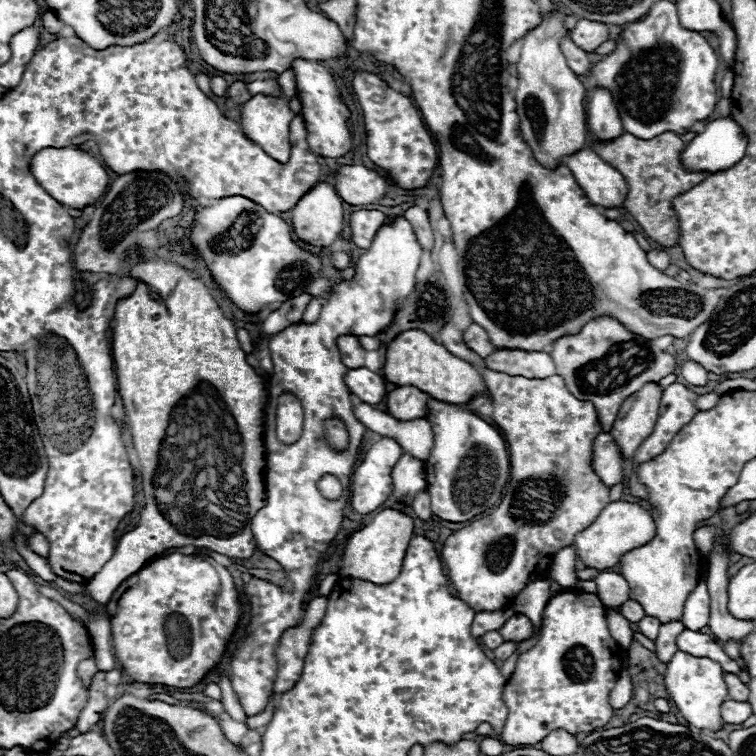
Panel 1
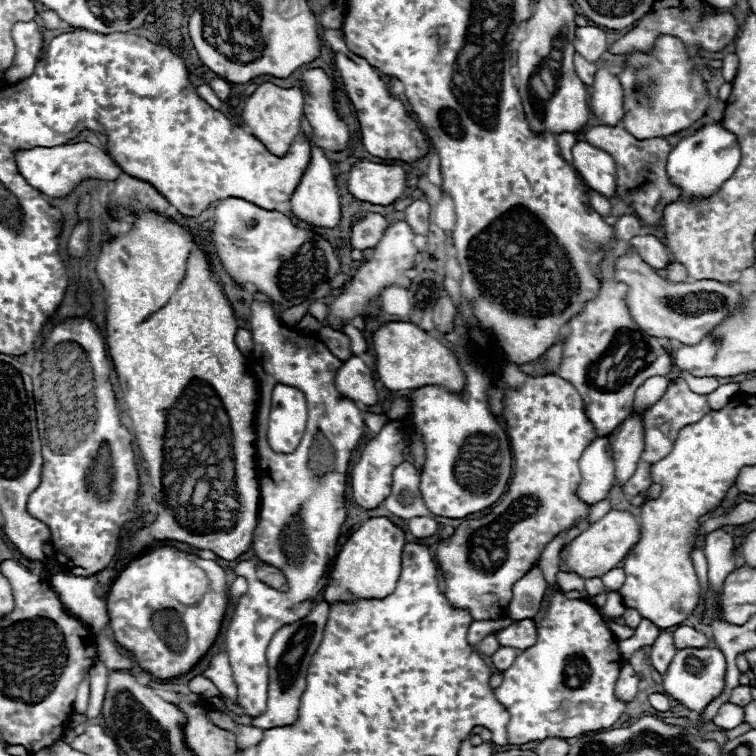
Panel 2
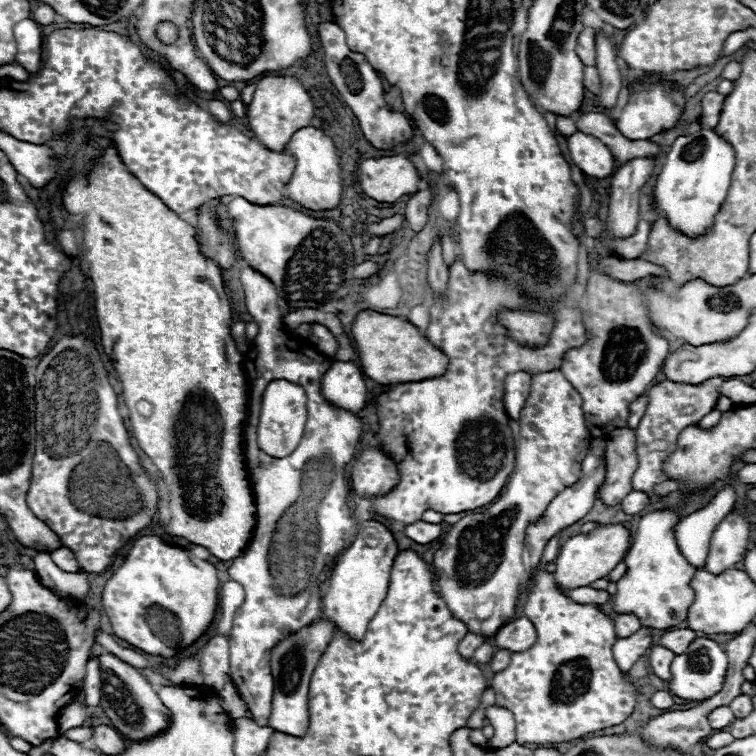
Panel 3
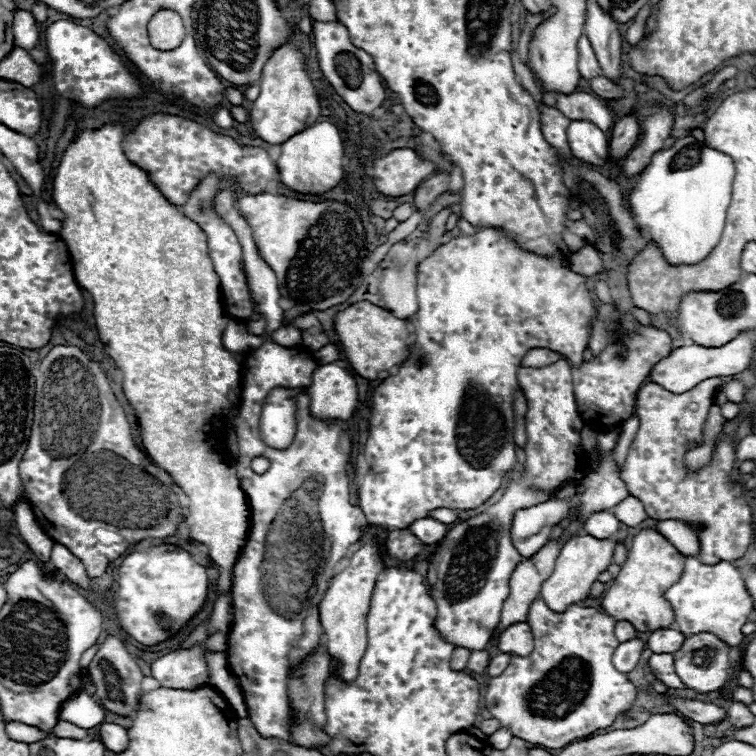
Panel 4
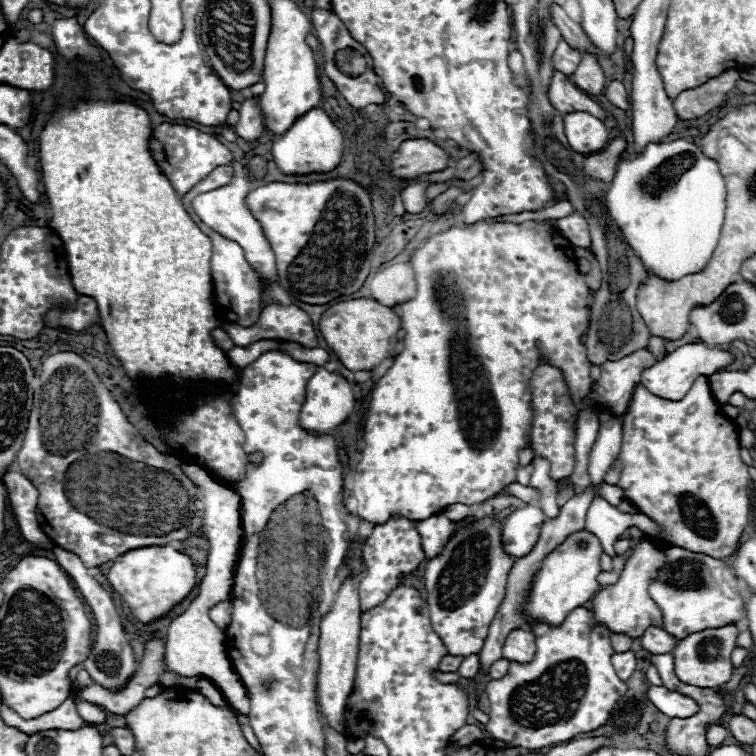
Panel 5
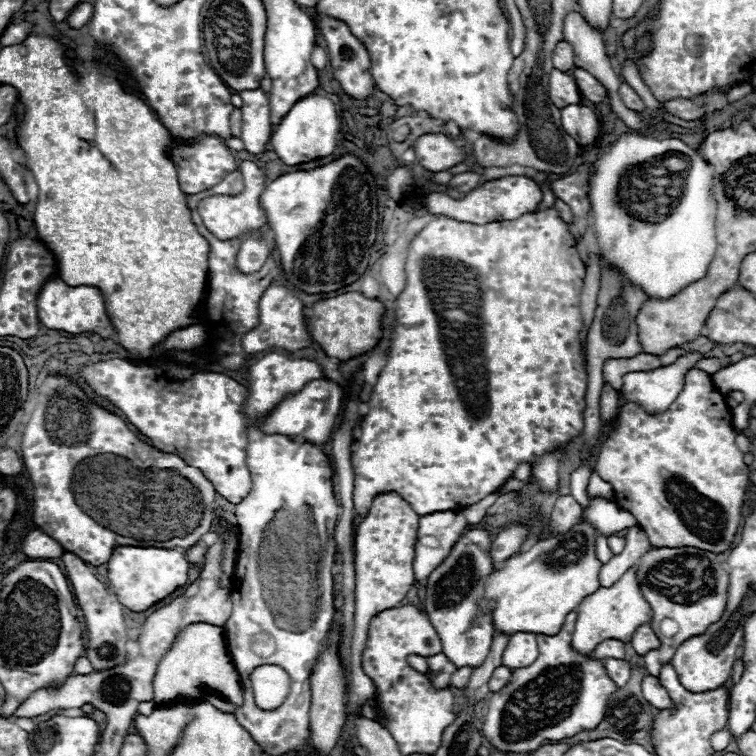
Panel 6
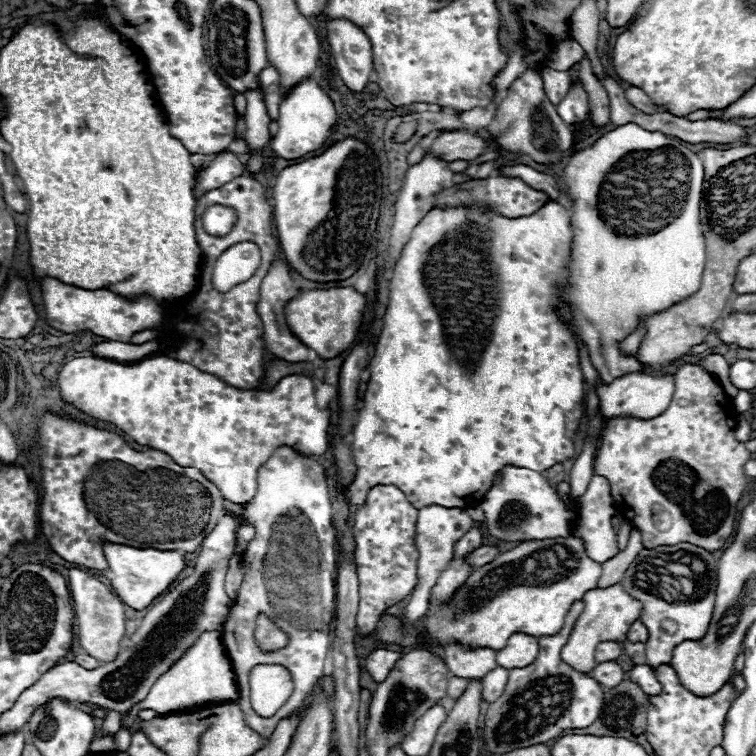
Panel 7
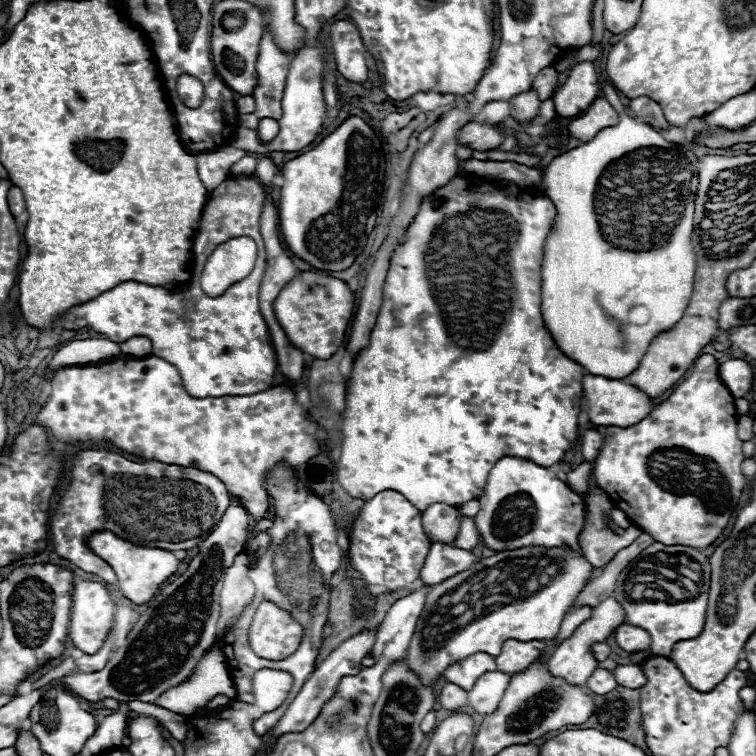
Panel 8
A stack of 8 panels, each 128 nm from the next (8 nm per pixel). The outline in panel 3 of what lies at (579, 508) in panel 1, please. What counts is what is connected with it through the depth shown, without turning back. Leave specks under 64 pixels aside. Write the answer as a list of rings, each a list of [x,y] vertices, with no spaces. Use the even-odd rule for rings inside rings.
[[[560,368],[532,374],[530,385],[532,386],[528,400],[520,412],[520,440],[516,446],[516,464],[504,492],[488,506],[488,510],[458,520],[452,530],[442,538],[442,544],[434,554],[434,574],[438,578],[440,598],[446,602],[446,608],[450,610],[452,618],[464,622],[468,632],[480,632],[484,638],[494,636],[504,624],[508,624],[508,620],[514,618],[518,584],[524,580],[522,542],[526,524],[538,518],[556,498],[556,494],[580,480],[580,464],[590,448],[592,438],[584,422],[582,398],[576,388],[566,380]]]

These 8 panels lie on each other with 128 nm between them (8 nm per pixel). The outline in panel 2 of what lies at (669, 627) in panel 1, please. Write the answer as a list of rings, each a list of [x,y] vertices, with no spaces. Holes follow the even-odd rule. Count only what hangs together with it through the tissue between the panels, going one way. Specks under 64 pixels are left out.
[[[662,630],[662,634],[656,638],[656,642],[652,644],[652,650],[650,650],[650,664],[654,666],[654,670],[658,670],[660,674],[666,674],[668,670],[668,664],[672,662],[676,654],[676,648],[674,648],[674,640],[672,640],[672,634]]]

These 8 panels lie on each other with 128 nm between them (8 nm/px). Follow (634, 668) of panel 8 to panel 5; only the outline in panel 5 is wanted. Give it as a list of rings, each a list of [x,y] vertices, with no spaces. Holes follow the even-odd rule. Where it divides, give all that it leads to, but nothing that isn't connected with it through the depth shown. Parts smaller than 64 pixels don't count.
[[[650,686],[646,696],[662,714],[666,714],[670,718],[688,718],[688,716],[698,712],[698,706],[692,698],[682,696],[678,692],[672,692],[664,686],[660,686],[660,688]]]

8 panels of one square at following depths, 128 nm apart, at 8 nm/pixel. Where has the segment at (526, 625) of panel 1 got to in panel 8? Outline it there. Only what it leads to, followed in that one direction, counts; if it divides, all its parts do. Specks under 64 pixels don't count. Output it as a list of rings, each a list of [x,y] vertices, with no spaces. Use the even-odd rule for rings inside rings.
[[[506,640],[502,644],[500,656],[496,658],[496,666],[504,674],[516,674],[532,666],[544,650],[546,650],[546,642],[540,640],[530,640],[530,642]]]

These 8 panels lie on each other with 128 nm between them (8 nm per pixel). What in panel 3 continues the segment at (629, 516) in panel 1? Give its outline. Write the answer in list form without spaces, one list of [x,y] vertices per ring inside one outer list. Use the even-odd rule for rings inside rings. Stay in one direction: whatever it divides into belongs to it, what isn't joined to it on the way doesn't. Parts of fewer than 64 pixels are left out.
[[[606,524],[588,534],[578,534],[568,538],[556,558],[554,582],[560,592],[568,592],[580,586],[590,586],[598,578],[606,578],[610,570],[626,556],[630,546],[630,532],[622,524]]]

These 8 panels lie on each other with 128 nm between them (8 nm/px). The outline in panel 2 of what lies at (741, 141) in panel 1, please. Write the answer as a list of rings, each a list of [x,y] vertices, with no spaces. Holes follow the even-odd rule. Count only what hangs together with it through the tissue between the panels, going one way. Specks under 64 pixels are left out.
[[[720,124],[704,126],[696,130],[694,136],[682,138],[668,154],[666,172],[672,184],[682,190],[684,200],[702,200],[720,190],[720,184],[728,180],[740,164],[740,146],[732,132],[724,130]]]

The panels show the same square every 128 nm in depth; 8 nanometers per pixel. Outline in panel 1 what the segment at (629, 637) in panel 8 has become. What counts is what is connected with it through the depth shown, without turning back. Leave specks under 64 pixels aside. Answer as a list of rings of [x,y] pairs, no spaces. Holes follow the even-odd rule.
[[[684,628],[684,632],[680,632],[678,636],[678,648],[682,652],[688,652],[692,656],[708,656],[716,662],[720,662],[720,666],[724,668],[724,672],[732,672],[732,674],[740,674],[740,666],[738,662],[734,662],[730,656],[726,656],[726,652],[722,650],[722,646],[708,634],[702,632],[692,632],[688,628]]]

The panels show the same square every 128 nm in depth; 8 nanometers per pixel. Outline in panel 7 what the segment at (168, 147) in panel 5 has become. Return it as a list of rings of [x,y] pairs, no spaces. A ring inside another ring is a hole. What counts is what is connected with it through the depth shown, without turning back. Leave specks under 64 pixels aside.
[[[234,154],[218,156],[206,170],[198,172],[196,196],[202,196],[206,190],[212,190],[212,188],[218,188],[220,184],[226,184],[228,180],[240,176],[242,172],[244,172],[244,166],[240,164],[238,156],[234,156]]]

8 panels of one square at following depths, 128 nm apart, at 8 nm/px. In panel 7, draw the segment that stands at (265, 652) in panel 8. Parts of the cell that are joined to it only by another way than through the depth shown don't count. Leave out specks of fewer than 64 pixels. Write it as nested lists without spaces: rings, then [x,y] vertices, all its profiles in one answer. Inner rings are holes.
[[[260,614],[256,618],[256,644],[260,644],[260,648],[264,648],[264,652],[276,652],[276,648],[284,648],[284,644],[288,644],[288,634],[282,632],[280,628],[276,628],[274,620],[270,616]]]

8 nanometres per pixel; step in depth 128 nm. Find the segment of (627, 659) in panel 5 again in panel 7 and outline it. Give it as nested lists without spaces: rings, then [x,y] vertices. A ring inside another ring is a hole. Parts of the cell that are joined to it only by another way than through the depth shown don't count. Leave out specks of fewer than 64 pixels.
[[[600,662],[592,670],[592,678],[602,686],[602,688],[614,688],[624,680],[624,672],[616,662]]]

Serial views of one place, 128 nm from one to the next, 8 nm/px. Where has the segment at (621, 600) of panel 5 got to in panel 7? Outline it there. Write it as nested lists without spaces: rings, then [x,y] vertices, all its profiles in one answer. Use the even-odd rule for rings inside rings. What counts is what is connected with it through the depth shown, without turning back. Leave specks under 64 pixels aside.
[[[620,584],[604,588],[604,590],[594,588],[594,590],[586,592],[582,600],[586,602],[586,608],[580,614],[580,618],[576,620],[574,630],[572,630],[566,646],[560,652],[560,658],[566,664],[572,664],[572,668],[576,668],[576,672],[590,674],[592,668],[596,666],[594,650],[596,650],[598,642],[604,642],[604,640],[622,640],[622,642],[626,642],[626,632],[632,626],[632,622],[638,620],[638,616],[642,612],[642,604],[638,600],[630,598]]]

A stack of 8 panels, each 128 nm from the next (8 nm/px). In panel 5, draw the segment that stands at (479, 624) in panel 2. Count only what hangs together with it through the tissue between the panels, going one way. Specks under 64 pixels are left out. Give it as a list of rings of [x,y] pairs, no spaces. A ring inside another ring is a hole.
[[[444,656],[444,660],[440,660],[440,670],[442,672],[456,672],[458,666],[462,664],[464,658],[460,656]]]

